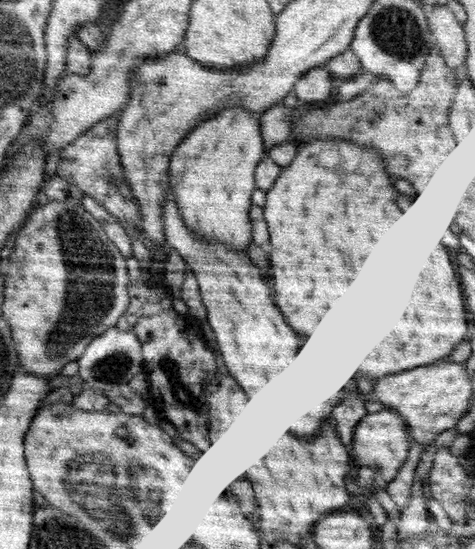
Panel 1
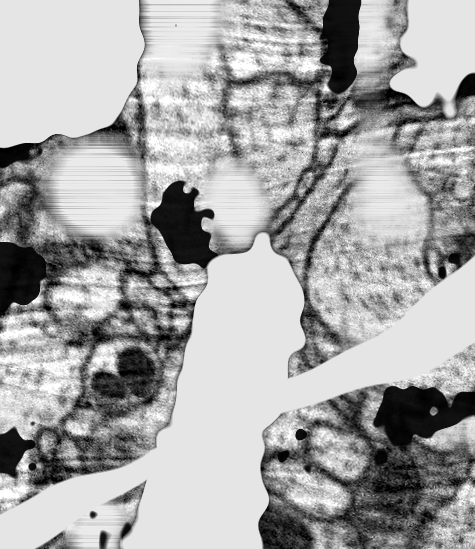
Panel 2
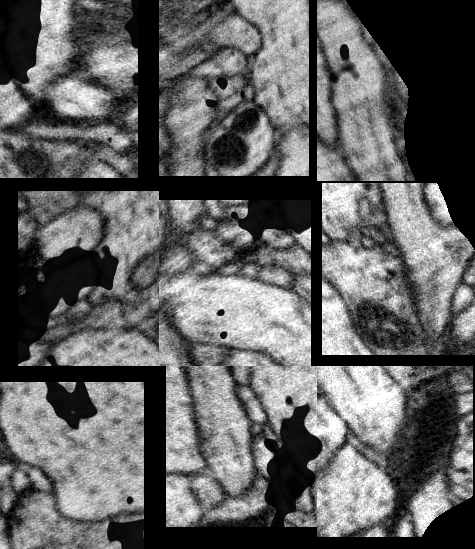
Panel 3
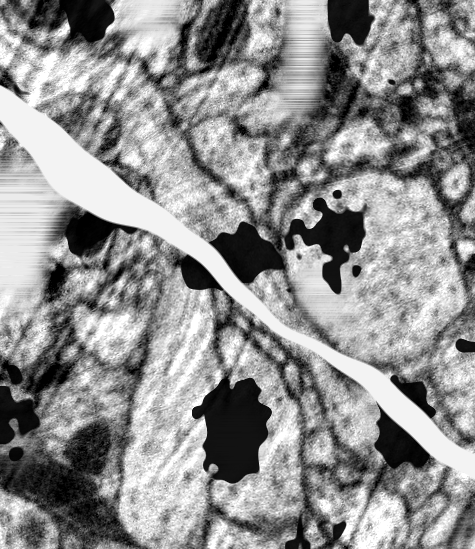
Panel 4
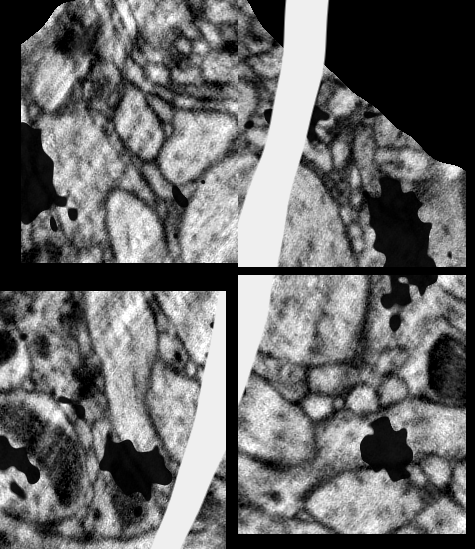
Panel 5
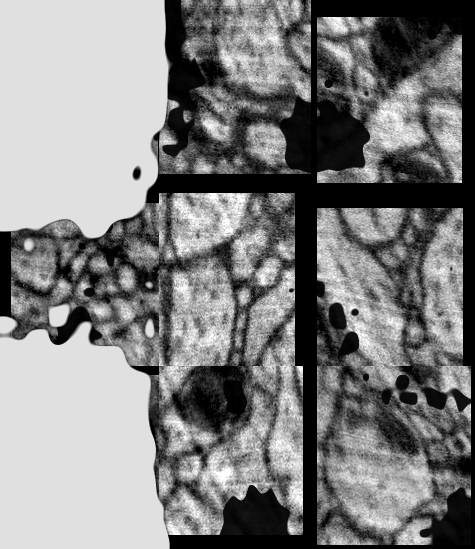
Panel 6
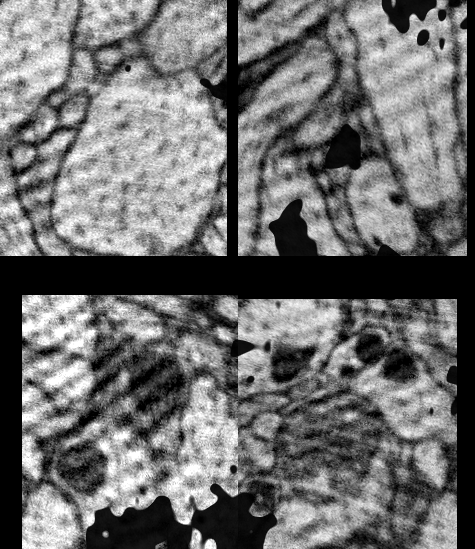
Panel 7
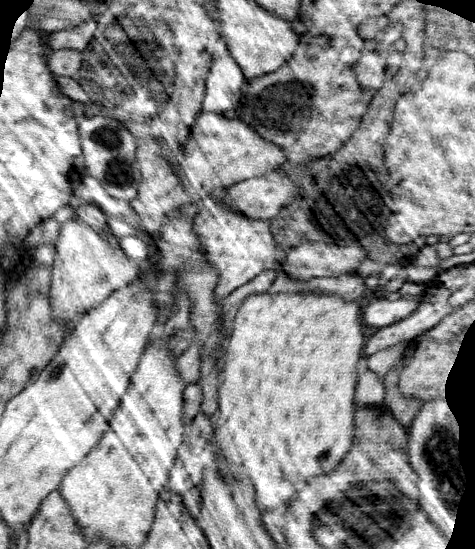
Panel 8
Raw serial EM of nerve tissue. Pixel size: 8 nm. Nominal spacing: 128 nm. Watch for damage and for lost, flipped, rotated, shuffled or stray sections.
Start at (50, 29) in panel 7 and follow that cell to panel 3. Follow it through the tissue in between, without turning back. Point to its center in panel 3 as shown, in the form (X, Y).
(313, 426)

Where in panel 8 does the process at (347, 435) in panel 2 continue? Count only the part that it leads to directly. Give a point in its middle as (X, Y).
(263, 198)

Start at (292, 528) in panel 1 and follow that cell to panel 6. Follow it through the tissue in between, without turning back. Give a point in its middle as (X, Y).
(252, 46)

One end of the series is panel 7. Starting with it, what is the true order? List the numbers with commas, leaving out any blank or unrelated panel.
7, 8, 4, 2, 3, 6, 5, 1

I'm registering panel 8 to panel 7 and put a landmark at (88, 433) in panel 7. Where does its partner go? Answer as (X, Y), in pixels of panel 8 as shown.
(279, 150)

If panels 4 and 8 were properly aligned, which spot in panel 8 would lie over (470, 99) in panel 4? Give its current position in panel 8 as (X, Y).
(468, 272)

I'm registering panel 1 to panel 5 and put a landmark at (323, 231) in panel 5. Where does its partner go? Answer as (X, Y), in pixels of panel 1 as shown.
(387, 219)

